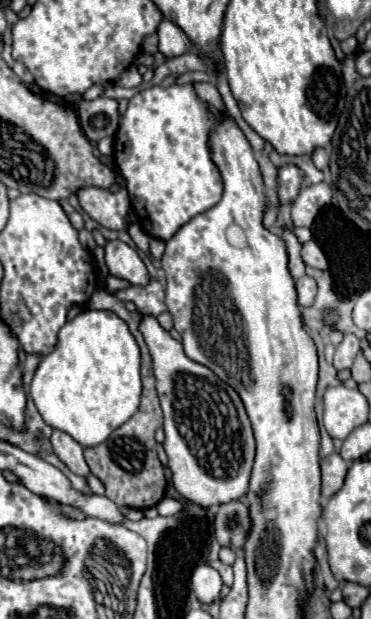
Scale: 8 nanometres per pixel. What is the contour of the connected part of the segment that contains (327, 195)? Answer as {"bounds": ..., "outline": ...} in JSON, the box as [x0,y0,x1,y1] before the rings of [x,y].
{"bounds":[292,184,332,228],"outline":[[[314,184],[300,192],[298,200],[292,204],[292,222],[294,226],[310,228],[323,208],[331,202],[332,192],[328,184]]]}

